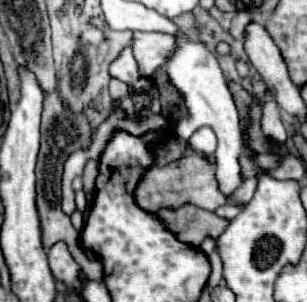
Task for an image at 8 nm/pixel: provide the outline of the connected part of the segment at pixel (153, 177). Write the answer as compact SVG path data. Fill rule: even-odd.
M188 149L180 159L164 167L152 167L144 175L144 179L136 189L136 203L150 213L156 213L160 207L178 207L182 203L194 203L196 207L214 211L216 207L226 203L226 197L218 189L216 163L210 163L206 155L196 153L194 149Z

